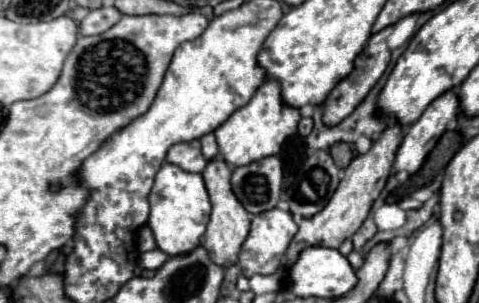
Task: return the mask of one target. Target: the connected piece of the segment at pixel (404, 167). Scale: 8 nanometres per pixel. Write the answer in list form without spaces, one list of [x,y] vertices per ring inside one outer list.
[[[446,92],[436,98],[424,114],[408,126],[402,144],[394,158],[394,172],[416,174],[430,150],[436,146],[438,138],[446,132],[446,126],[452,118],[458,116],[458,98],[454,92]]]

